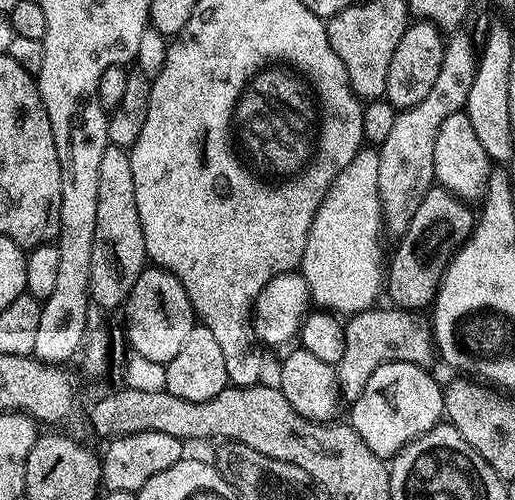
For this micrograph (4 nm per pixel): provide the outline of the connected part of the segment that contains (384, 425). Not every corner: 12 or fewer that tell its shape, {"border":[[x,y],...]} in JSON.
{"border":[[379,365],[348,419],[392,460],[442,422],[426,368]]}

